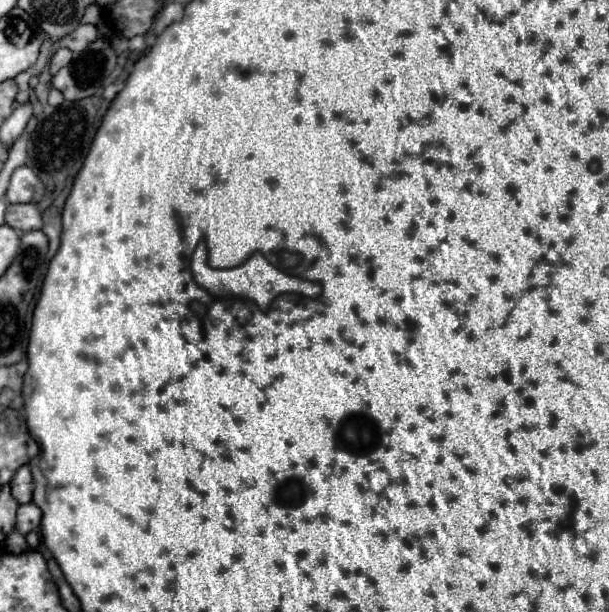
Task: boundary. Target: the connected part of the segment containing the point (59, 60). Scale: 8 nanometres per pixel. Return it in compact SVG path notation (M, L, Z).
M61 47L55 55L53 55L53 59L51 59L51 75L55 75L61 67L65 67L65 65L69 65L73 61L73 53L69 51L69 49L65 49L65 47Z

